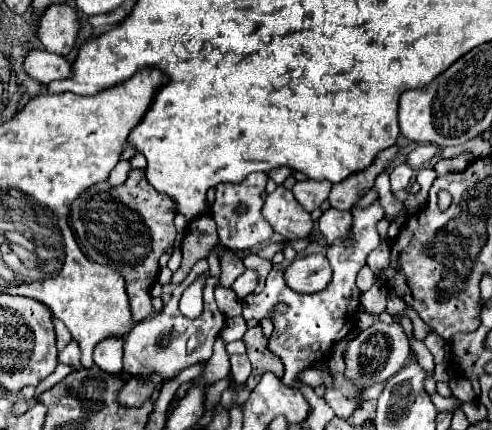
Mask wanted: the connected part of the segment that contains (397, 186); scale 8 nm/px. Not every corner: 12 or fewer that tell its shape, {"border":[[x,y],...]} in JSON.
{"border":[[399,165],[391,171],[391,189],[407,189],[413,177],[411,165]]}

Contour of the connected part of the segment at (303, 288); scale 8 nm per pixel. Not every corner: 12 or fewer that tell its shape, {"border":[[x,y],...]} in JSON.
{"border":[[325,255],[295,259],[285,269],[297,293],[323,291],[331,281]]}

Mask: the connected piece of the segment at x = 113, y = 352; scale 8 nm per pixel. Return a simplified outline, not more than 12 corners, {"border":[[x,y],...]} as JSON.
{"border":[[123,339],[97,343],[93,361],[105,373],[121,373]]}

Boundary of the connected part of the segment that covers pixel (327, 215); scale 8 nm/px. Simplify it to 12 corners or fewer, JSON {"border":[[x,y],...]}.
{"border":[[327,209],[319,229],[333,245],[351,235],[353,215]]}

